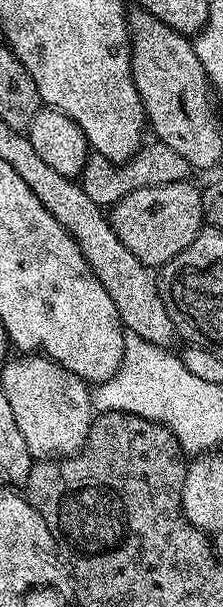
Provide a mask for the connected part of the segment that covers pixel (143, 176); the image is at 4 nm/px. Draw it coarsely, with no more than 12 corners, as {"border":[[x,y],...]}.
{"border":[[145,143],[117,165],[92,152],[78,177],[90,202],[189,179],[182,154]]}

